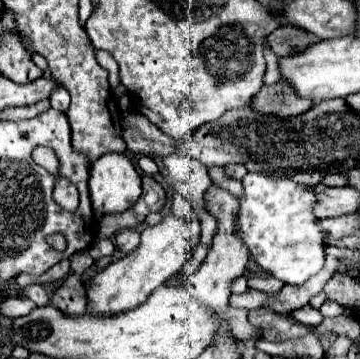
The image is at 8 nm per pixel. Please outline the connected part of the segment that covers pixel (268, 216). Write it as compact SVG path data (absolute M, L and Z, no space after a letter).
M247 173L243 179L245 195L241 197L239 211L239 235L247 243L251 255L259 263L261 269L269 271L273 277L281 279L285 285L299 287L309 277L313 277L323 267L323 231L315 225L317 217L311 213L311 205L315 203L315 193L307 189L307 185L293 183L289 179L269 179L259 173Z

